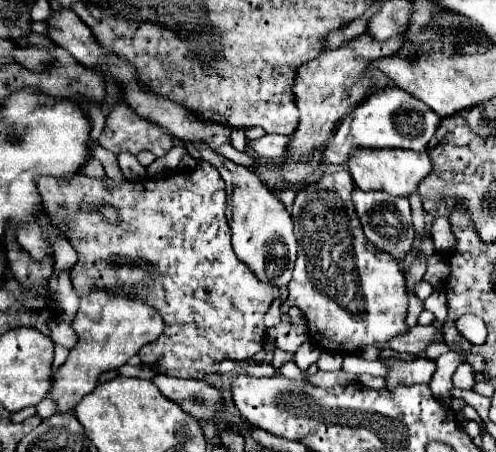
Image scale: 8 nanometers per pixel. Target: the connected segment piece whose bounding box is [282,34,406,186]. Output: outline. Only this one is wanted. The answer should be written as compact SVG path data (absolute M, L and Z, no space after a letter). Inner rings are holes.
M360 34L348 44L336 48L336 50L324 50L318 58L304 62L298 68L294 94L300 110L300 124L294 132L292 146L286 154L288 162L284 164L284 182L292 186L302 186L318 180L320 174L320 150L330 142L330 138L336 134L340 122L368 96L376 90L390 86L390 78L386 74L372 68L372 62L384 56L392 56L398 52L406 42L406 36L398 34L384 42L374 40L370 34Z

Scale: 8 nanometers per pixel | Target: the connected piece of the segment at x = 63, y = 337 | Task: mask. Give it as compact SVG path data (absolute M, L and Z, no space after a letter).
M56 322L56 324L50 324L48 328L50 328L50 338L52 338L54 344L62 344L64 348L76 346L76 334L74 334L70 324Z

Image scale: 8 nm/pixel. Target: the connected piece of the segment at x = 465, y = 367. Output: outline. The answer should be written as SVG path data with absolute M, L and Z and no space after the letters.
M460 364L458 366L458 370L454 372L454 378L452 378L452 382L454 382L454 386L456 388L462 388L462 390L472 390L472 386L474 386L474 376L476 376L476 372L472 370L472 366L470 364Z

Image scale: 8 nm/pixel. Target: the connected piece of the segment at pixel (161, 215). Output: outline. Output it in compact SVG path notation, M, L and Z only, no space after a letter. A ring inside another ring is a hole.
M200 160L198 168L194 168L194 170L196 172L190 172L190 174L170 174L168 178L160 178L160 180L142 180L142 182L128 182L126 180L126 182L120 182L120 184L116 184L112 180L102 182L102 180L96 180L96 178L88 178L84 174L74 176L74 180L70 184L62 182L62 180L56 180L56 178L46 178L46 176L38 180L38 190L40 190L48 210L52 210L52 214L56 214L58 218L64 218L64 216L72 214L72 220L64 222L64 224L68 226L68 238L70 238L74 250L78 252L78 264L74 266L74 270L70 274L76 292L78 294L88 294L88 290L106 288L106 290L112 290L112 292L116 292L120 296L126 296L126 298L144 298L144 302L152 304L162 314L166 328L164 328L162 336L158 338L158 342L148 346L148 356L140 356L140 358L142 358L144 364L156 364L158 362L158 366L160 368L164 366L164 370L180 370L180 368L210 370L214 364L220 364L222 360L252 360L252 356L264 348L264 330L266 330L264 314L266 314L268 306L280 296L278 288L272 286L272 284L260 282L250 272L250 268L236 258L236 254L234 254L234 250L230 246L230 230L228 230L226 214L224 214L224 210L226 210L226 190L224 190L224 180L220 178L218 170L212 164L204 162L204 160ZM98 202L112 204L120 212L120 224L112 226L112 224L104 222L102 218L98 218L96 214L86 214L86 206L88 204L98 204Z

